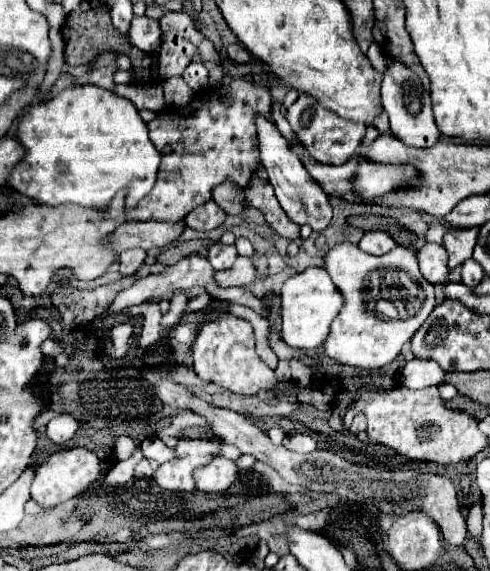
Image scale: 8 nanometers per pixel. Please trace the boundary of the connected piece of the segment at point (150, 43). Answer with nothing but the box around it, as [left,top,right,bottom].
[130,18,160,56]

